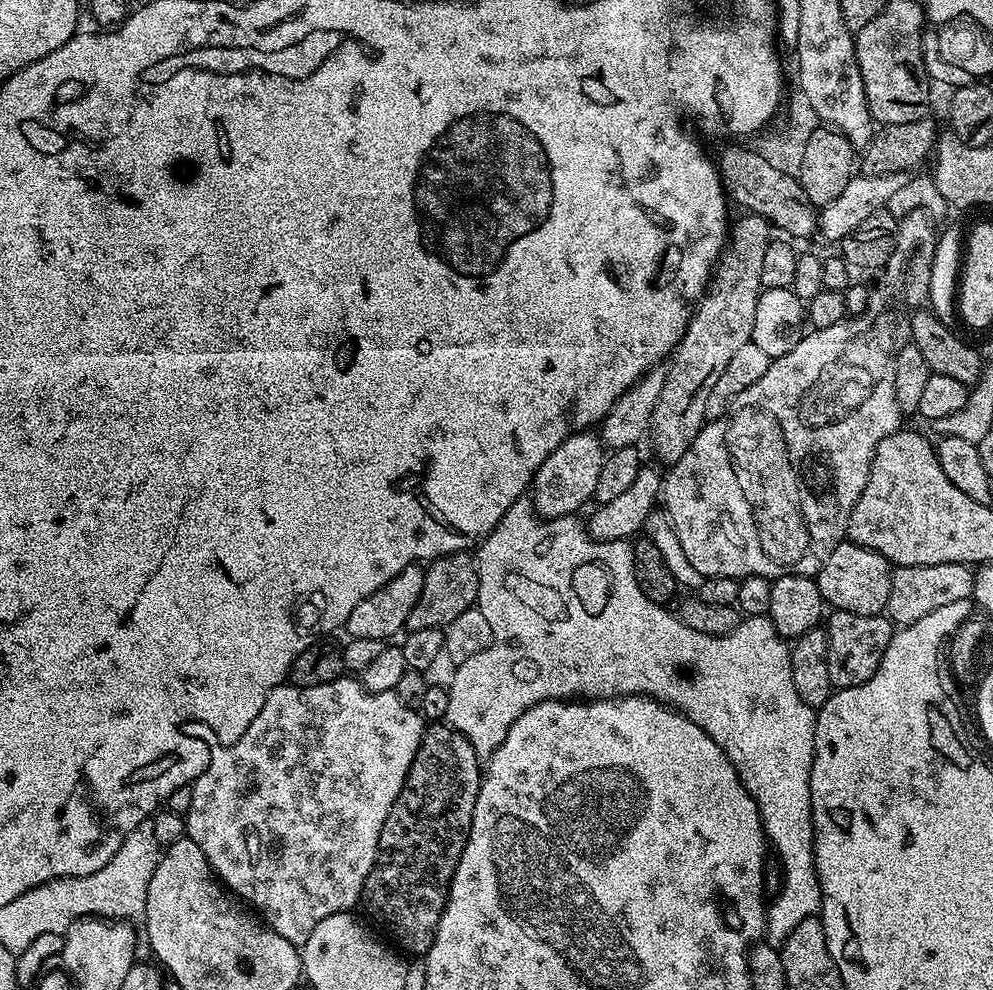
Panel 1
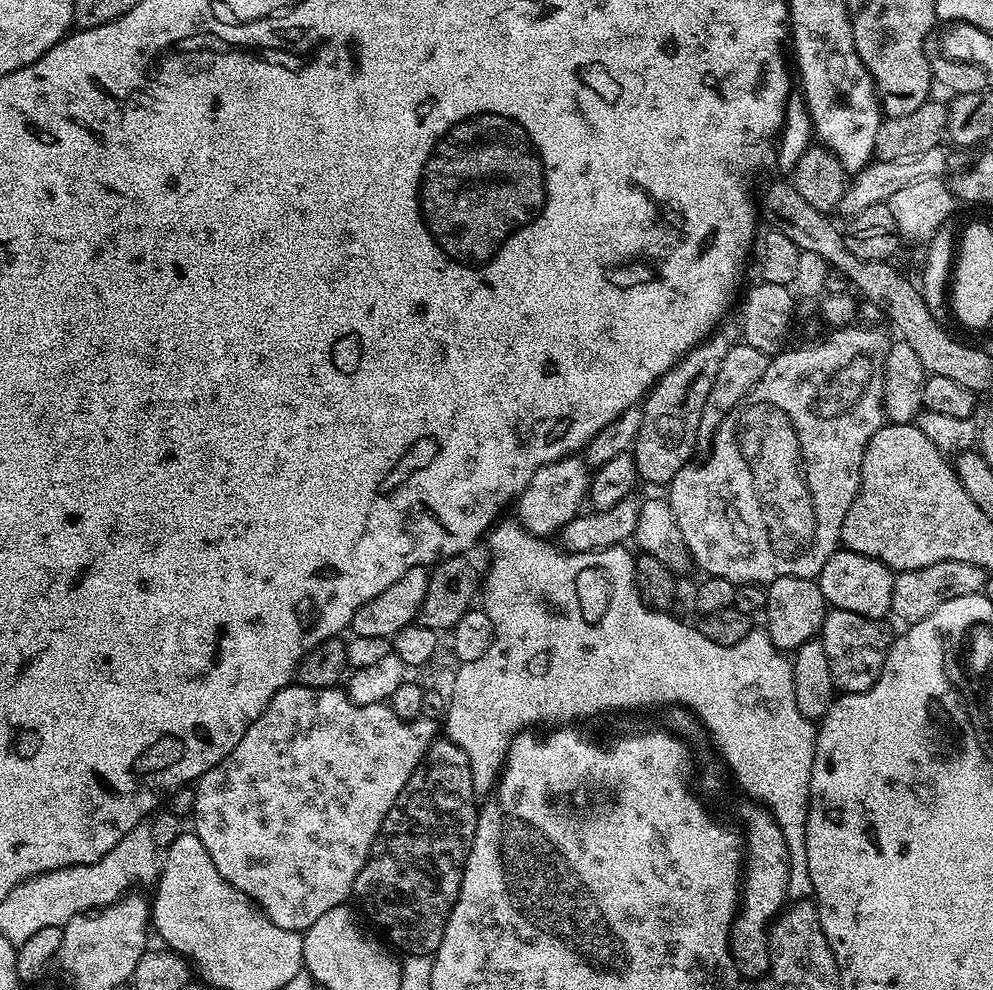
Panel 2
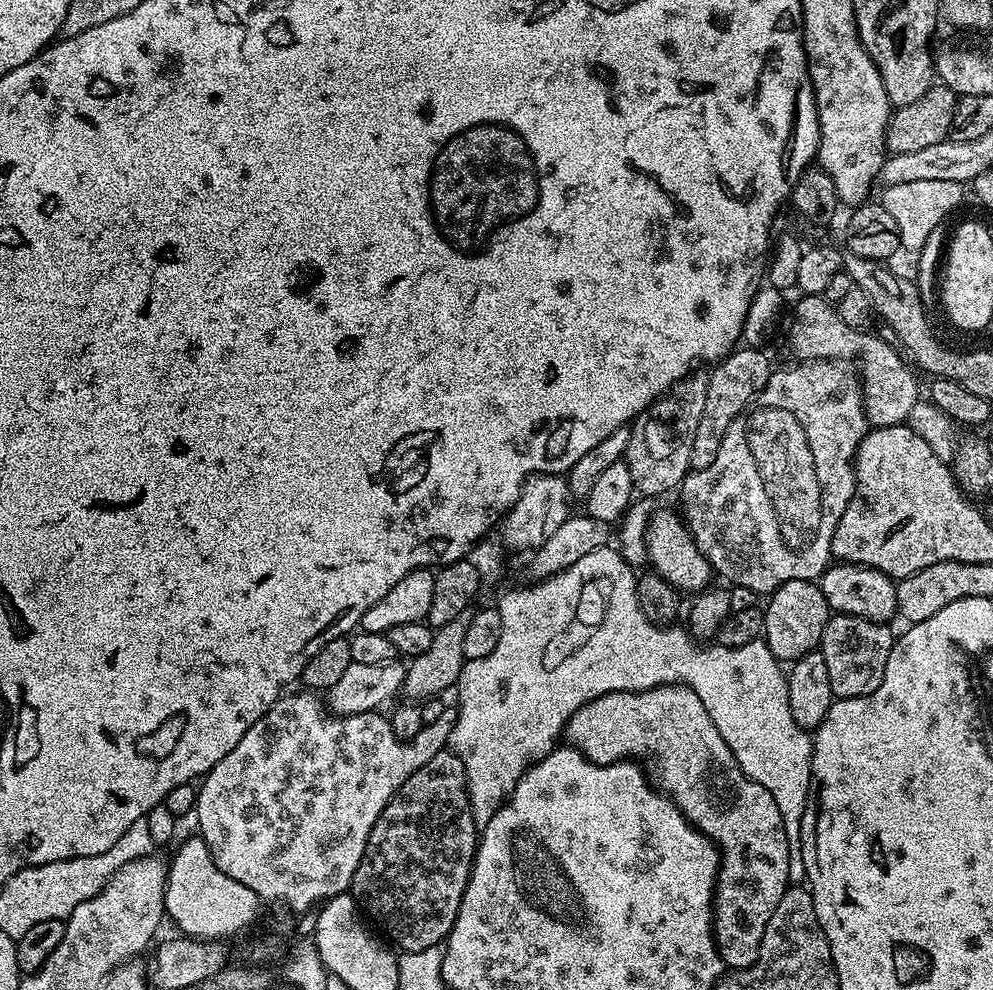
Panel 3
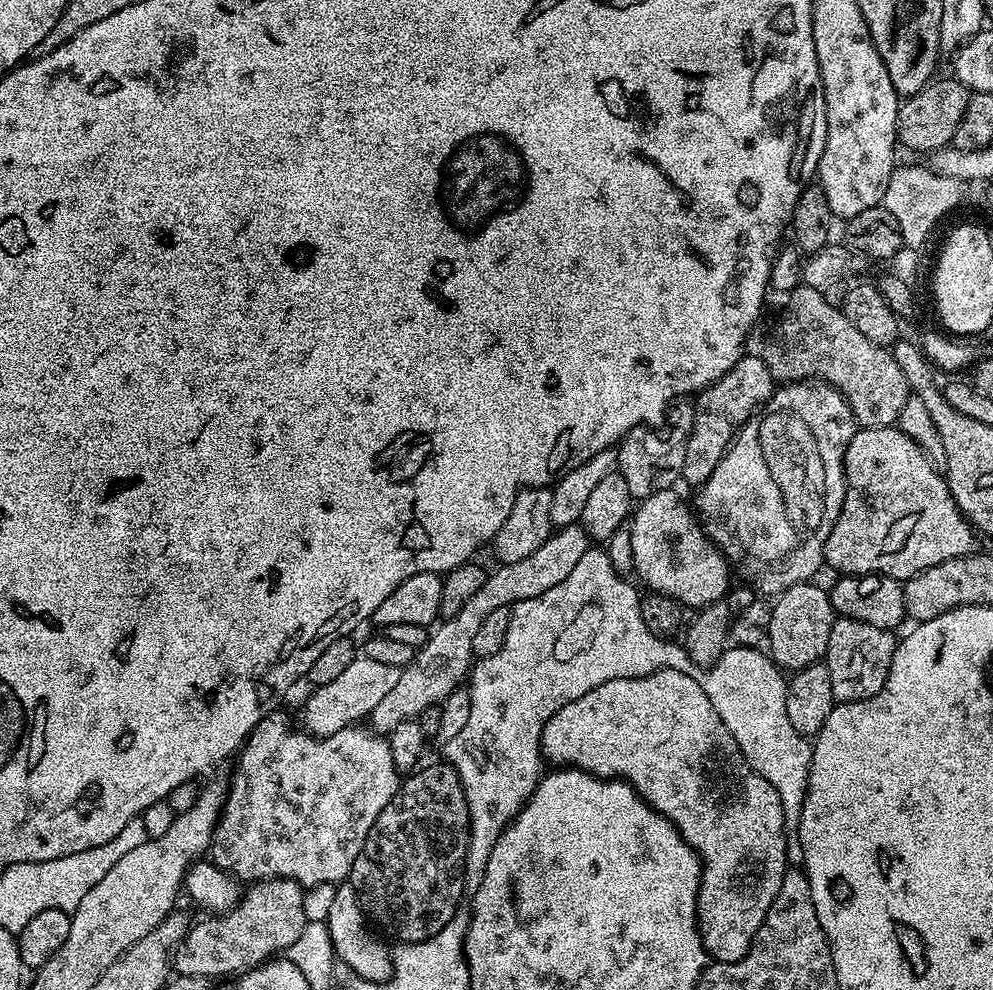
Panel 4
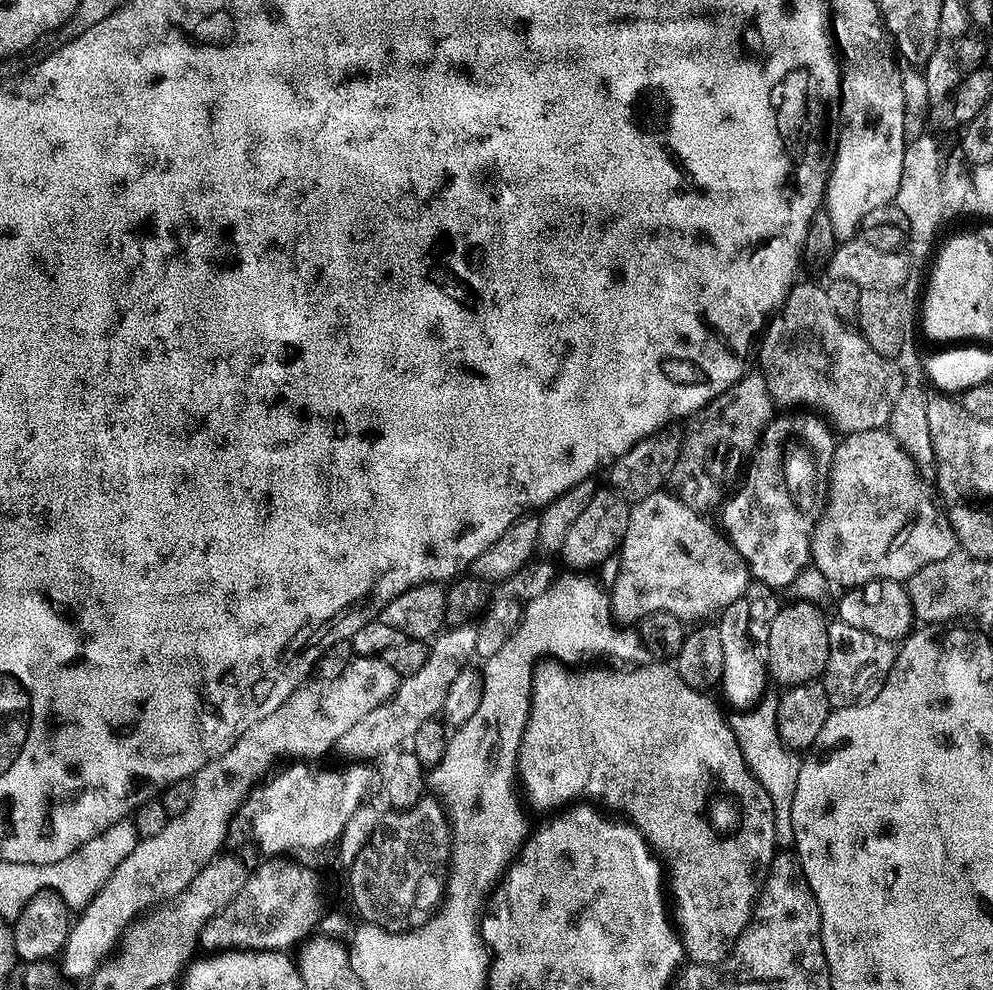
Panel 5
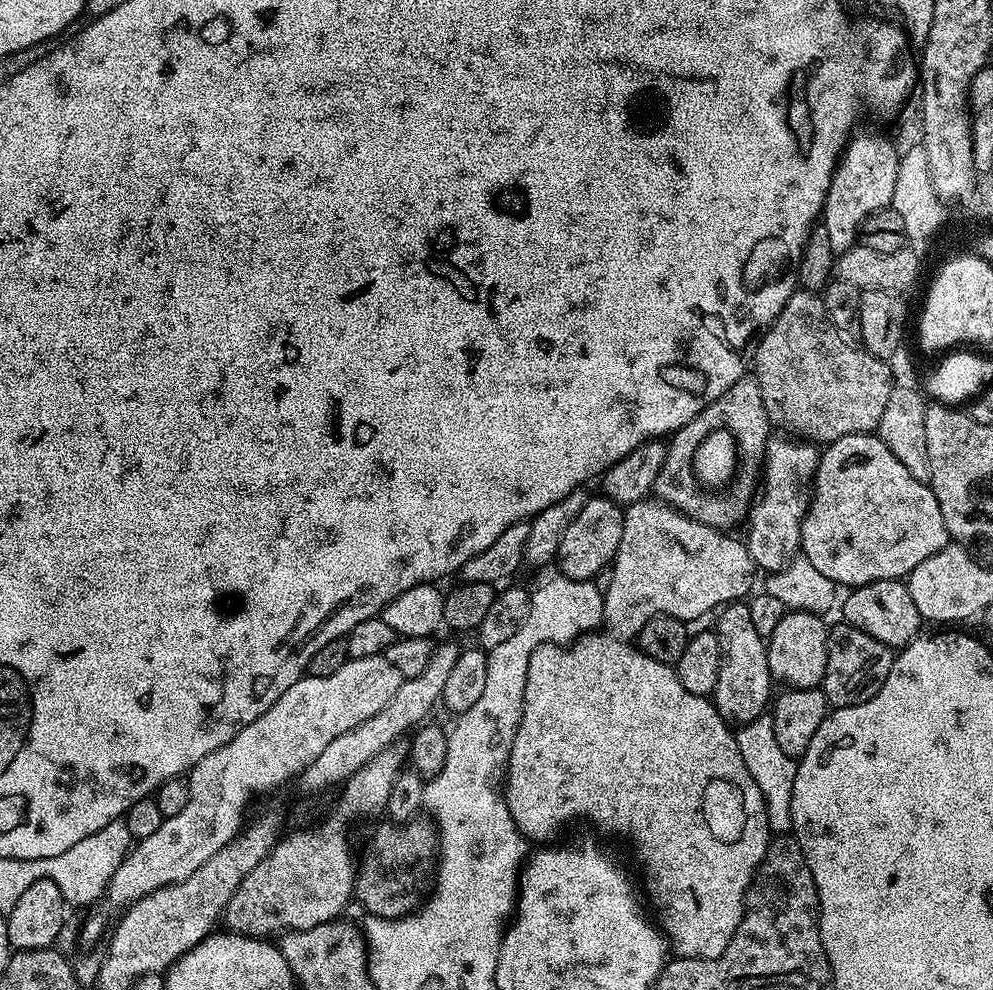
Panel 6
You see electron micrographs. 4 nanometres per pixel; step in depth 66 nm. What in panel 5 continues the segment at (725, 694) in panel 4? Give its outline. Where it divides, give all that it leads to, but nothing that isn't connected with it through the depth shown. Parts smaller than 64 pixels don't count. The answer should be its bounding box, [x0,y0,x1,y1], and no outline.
[731,694,801,845]

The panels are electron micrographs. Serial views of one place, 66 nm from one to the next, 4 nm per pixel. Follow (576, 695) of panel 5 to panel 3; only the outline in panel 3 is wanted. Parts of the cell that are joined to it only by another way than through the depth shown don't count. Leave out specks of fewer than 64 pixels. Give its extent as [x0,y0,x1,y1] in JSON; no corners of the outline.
[562,684,790,969]

